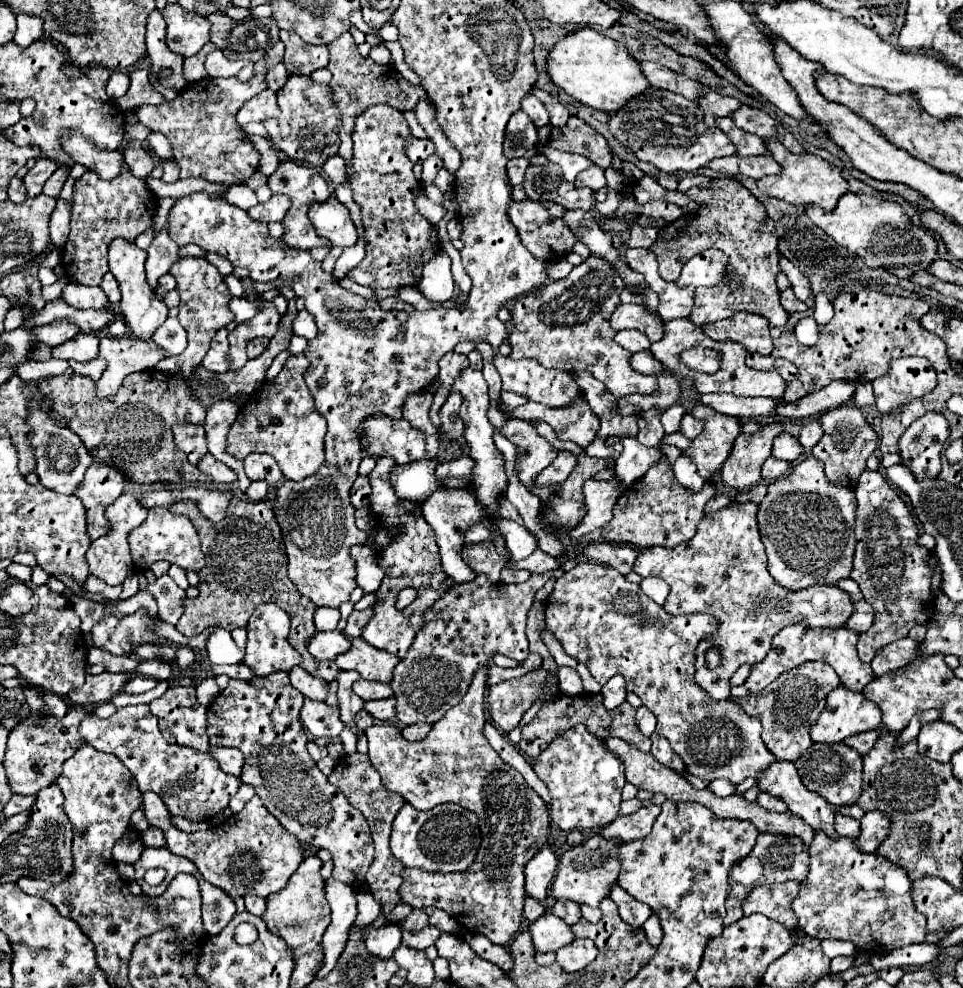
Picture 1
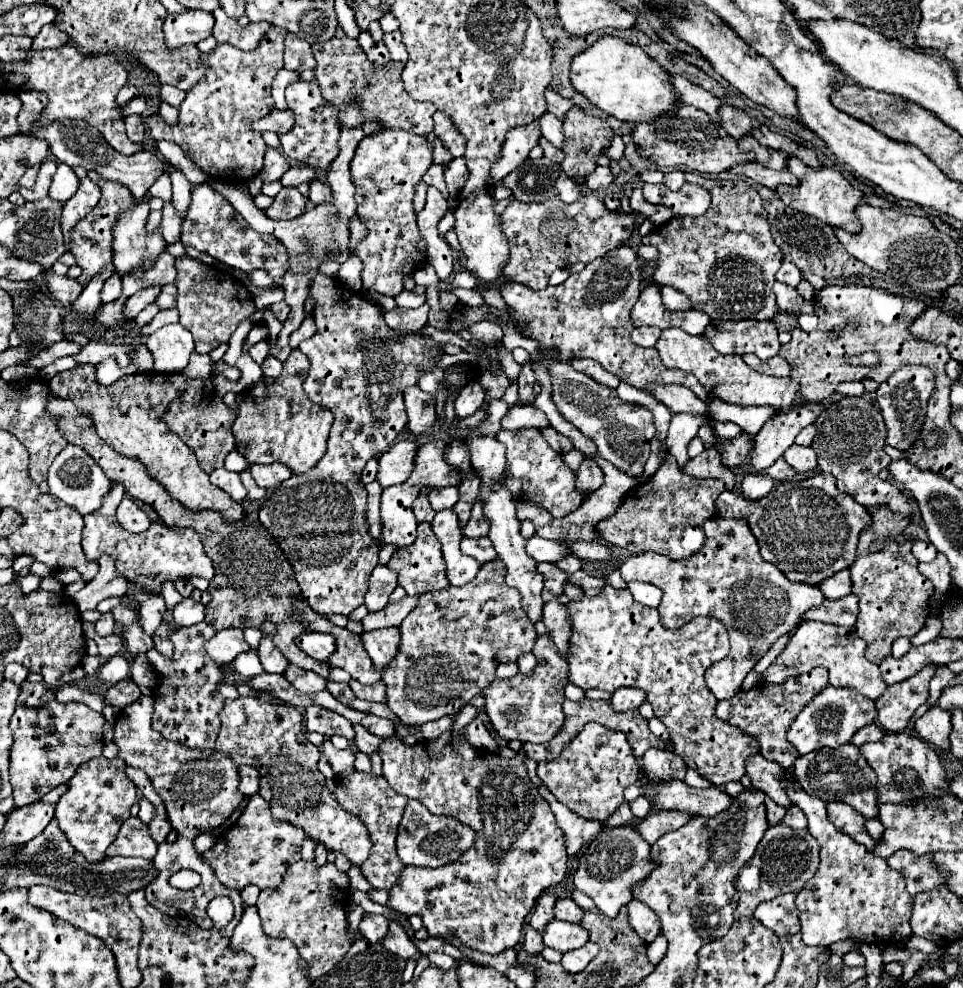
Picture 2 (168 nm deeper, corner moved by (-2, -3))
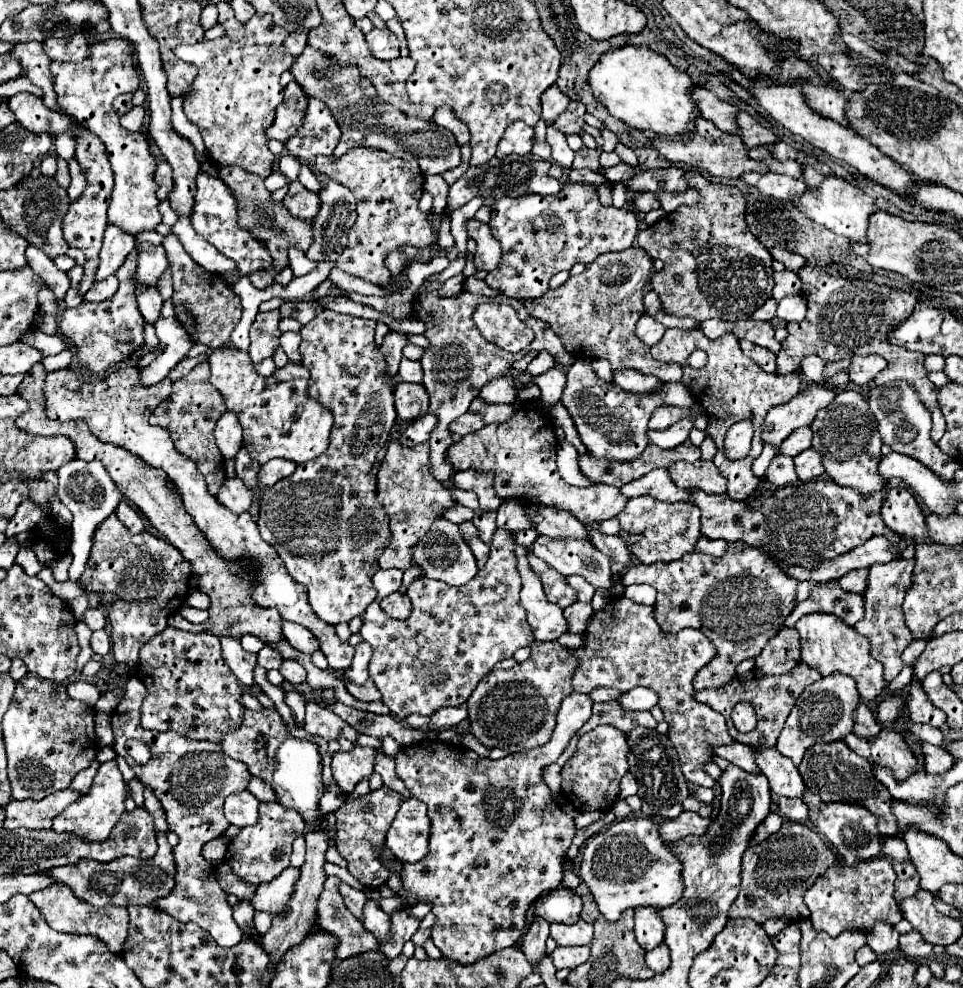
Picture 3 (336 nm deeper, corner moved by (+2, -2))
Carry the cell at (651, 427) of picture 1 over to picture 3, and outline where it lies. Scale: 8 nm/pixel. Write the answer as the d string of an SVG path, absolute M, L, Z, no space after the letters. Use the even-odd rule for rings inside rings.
M642 495L636 499L628 499L624 511L616 515L620 521L620 527L628 531L630 535L640 535L642 539L638 543L626 543L630 553L638 557L642 563L650 565L656 561L676 561L686 553L692 553L700 533L700 509L692 501L678 501L678 503L666 503L658 501L650 495Z

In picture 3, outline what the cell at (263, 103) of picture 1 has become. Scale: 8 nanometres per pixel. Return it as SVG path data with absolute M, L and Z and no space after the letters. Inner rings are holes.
M292 81L292 83L294 83L292 99L288 103L278 105L276 119L266 129L268 139L286 141L290 135L294 135L294 131L298 129L298 123L302 121L302 115L306 113L306 95L304 95L302 87L296 81Z

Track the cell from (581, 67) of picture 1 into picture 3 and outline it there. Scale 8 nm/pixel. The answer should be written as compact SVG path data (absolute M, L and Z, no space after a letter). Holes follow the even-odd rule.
M624 45L606 51L590 69L588 85L594 91L596 101L602 103L612 117L624 121L632 129L660 135L694 131L694 119L698 115L696 103L690 99L694 83L686 73L672 67L664 55L654 53L644 45Z

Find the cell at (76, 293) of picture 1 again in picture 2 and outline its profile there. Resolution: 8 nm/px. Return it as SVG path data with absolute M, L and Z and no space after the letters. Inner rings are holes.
M50 266L42 268L42 278L46 280L48 292L52 294L52 298L60 300L62 304L72 304L80 296L80 292L84 290L76 280L72 280L68 276L54 274L54 270Z

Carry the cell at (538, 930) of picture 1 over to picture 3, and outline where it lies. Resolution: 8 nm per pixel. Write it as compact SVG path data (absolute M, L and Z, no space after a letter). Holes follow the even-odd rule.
M578 921L574 925L562 925L552 923L550 925L550 937L558 945L588 945L592 941L592 925L586 921Z

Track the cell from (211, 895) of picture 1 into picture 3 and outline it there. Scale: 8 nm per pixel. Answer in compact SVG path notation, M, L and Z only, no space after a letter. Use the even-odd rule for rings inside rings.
M130 677L126 683L126 695L122 703L112 713L112 731L114 731L114 751L124 755L128 765L134 769L136 777L142 783L148 783L154 789L154 795L160 799L170 831L178 835L178 845L174 847L174 863L176 863L176 875L174 875L174 887L172 891L156 899L156 907L170 917L182 921L182 923L196 923L204 931L208 931L214 941L222 947L234 947L242 941L242 929L232 919L232 907L226 899L226 893L220 889L216 877L214 877L214 865L208 863L202 857L204 843L220 837L224 829L228 827L226 817L222 813L224 799L230 793L246 789L246 783L250 781L250 773L244 763L238 763L230 759L220 743L210 741L194 741L186 739L184 735L178 735L174 731L148 731L140 725L140 707L146 697L146 687L136 677ZM128 739L140 739L150 747L150 761L146 765L134 763L134 759L126 753L124 743Z

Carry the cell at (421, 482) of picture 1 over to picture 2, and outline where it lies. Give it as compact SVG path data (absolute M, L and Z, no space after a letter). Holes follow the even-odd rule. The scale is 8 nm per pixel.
M432 488L428 498L434 510L450 510L458 502L458 488Z

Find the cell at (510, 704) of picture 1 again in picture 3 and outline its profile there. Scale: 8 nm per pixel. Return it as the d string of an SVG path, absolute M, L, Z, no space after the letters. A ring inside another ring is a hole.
M534 641L530 647L532 647L532 653L524 663L516 663L512 669L490 671L490 675L486 675L486 679L482 679L482 683L478 683L478 687L474 689L474 693L468 699L470 733L490 749L502 747L510 753L518 753L518 751L526 751L526 749L544 745L554 731L556 715L558 715L558 707L560 707L562 699L574 691L570 687L570 675L574 673L576 659L570 653L570 649L564 649L558 641L548 641L548 643Z

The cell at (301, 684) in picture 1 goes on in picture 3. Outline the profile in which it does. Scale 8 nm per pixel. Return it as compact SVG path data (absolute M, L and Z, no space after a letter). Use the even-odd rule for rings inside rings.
M292 659L282 661L282 665L280 665L280 673L282 673L284 679L286 679L288 683L292 683L294 687L300 687L300 685L306 683L306 669L304 669L300 663L292 661Z

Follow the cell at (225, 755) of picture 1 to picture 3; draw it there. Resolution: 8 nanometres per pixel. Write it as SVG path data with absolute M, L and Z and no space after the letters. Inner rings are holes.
M252 777L252 779L250 779L248 791L250 791L252 795L256 795L260 801L274 801L274 791L270 789L268 783L264 783L264 781L258 779L258 777Z

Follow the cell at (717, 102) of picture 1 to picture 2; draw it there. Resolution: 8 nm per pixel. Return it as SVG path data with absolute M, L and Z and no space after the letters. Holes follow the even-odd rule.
M722 106L720 108L720 126L730 134L734 136L736 140L748 136L754 128L760 128L760 122L752 116L748 116L744 110L740 108L734 108L734 106Z

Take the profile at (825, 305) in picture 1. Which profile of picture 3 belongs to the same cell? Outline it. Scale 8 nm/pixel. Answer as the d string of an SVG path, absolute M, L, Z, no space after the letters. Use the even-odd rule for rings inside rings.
M772 247L772 249L770 249L770 253L772 253L772 257L774 257L776 261L784 263L784 267L786 267L788 271L792 271L792 273L798 273L798 271L800 271L800 269L806 265L804 257L796 255L796 253L790 253L790 251L786 251L786 249Z

